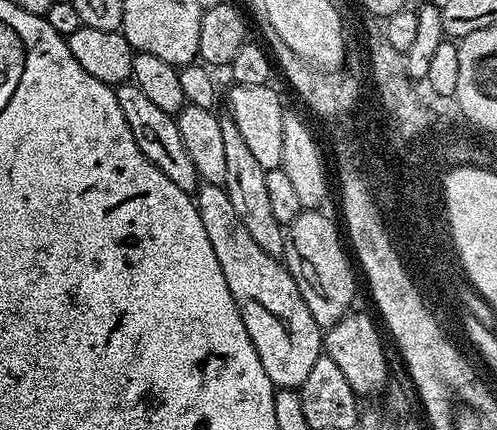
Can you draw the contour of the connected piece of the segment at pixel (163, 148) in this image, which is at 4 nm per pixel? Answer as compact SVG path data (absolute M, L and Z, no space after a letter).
M134 82L119 85L115 93L118 106L122 106L122 118L126 118L126 126L130 126L134 134L134 142L138 142L138 150L142 150L142 154L146 154L146 158L150 158L150 162L154 162L154 166L158 166L158 170L162 170L162 174L166 174L166 178L170 178L170 182L178 186L178 190L189 194L195 193L202 181L198 170L194 170L194 162L190 154L186 154L182 134L178 134L176 117L154 106L151 98L142 94L142 90L138 90Z

